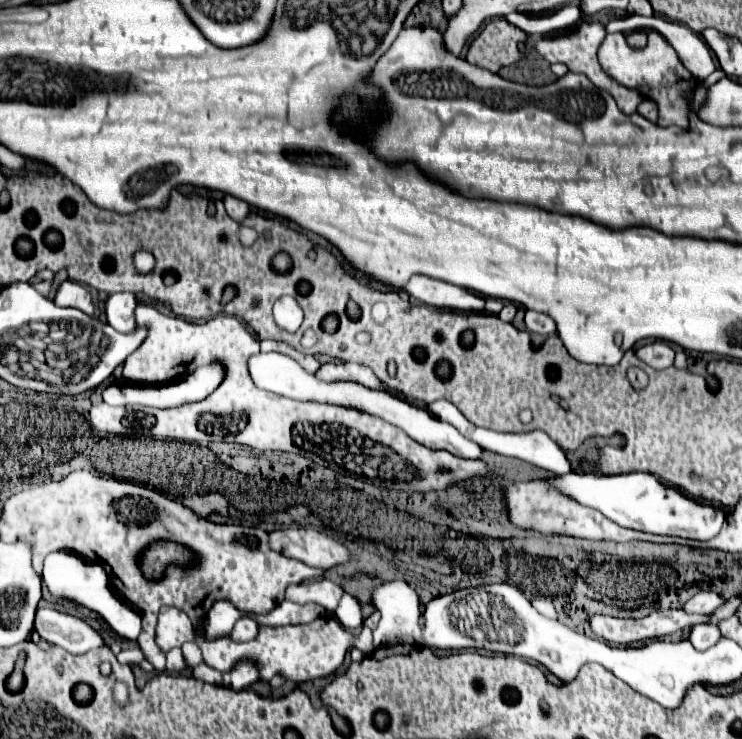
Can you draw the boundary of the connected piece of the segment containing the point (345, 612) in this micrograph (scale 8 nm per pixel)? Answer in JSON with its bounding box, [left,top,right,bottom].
[336,593,362,631]

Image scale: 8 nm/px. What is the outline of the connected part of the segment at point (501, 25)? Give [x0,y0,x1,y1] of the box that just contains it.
[468,19,526,73]

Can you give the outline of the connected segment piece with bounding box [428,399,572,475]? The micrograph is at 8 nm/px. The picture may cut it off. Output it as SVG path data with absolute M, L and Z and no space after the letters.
M446 399L430 403L430 405L428 405L428 411L430 411L434 417L438 417L438 419L442 419L442 421L448 421L450 425L454 425L464 437L468 437L470 441L478 443L482 449L488 449L488 451L494 451L494 453L500 453L500 455L506 455L506 457L522 459L522 461L526 461L526 463L532 463L532 465L536 465L536 467L540 467L540 469L546 469L546 471L554 473L554 475L568 475L568 473L572 471L570 461L568 461L566 453L562 451L562 447L560 447L558 443L554 443L554 441L550 439L550 435L544 433L544 431L498 433L498 431L492 431L492 429L476 427L476 425L472 425L472 423L458 411L458 407L456 407L454 403L450 403L450 401L446 401Z

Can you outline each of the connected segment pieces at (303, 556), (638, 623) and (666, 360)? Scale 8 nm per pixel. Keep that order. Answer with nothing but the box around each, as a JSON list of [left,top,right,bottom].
[[270,527,352,569],[590,609,710,645],[636,341,674,369]]

